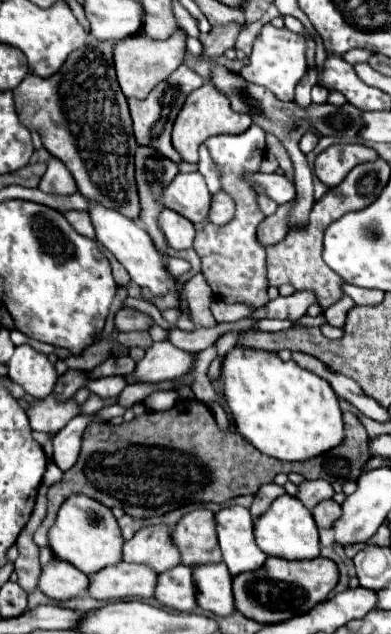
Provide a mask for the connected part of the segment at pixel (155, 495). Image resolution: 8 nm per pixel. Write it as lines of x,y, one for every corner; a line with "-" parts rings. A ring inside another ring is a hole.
196,399
178,401
168,411
148,411
130,423
90,423
82,435
78,461
64,473
60,483
48,489
48,513
34,533
34,543
48,547
48,531
56,521
60,505
70,495
92,497
110,509
120,507
138,519
164,515
188,503
224,503
240,495
254,495
260,485
272,483
278,473
300,473
306,479
326,479
340,485
356,481
370,453
366,429
350,411
344,413
344,433
342,445
306,461
284,463
260,453
236,431
222,431
208,405
-
194,427
200,429
200,435
196,435

